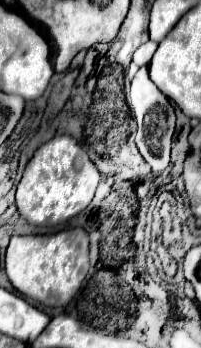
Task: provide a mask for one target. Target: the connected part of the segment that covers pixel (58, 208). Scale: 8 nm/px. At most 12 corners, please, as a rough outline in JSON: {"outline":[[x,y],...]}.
{"outline":[[77,139],[41,145],[17,187],[31,225],[57,227],[93,199],[99,171]]}

